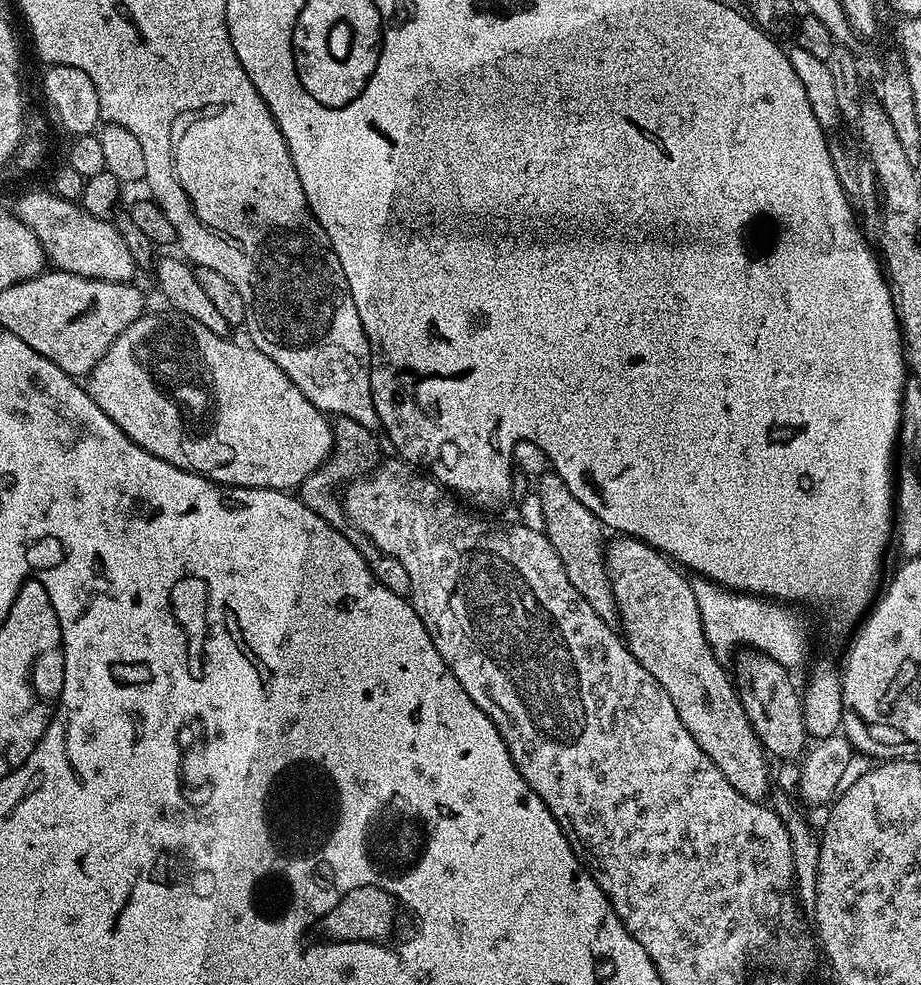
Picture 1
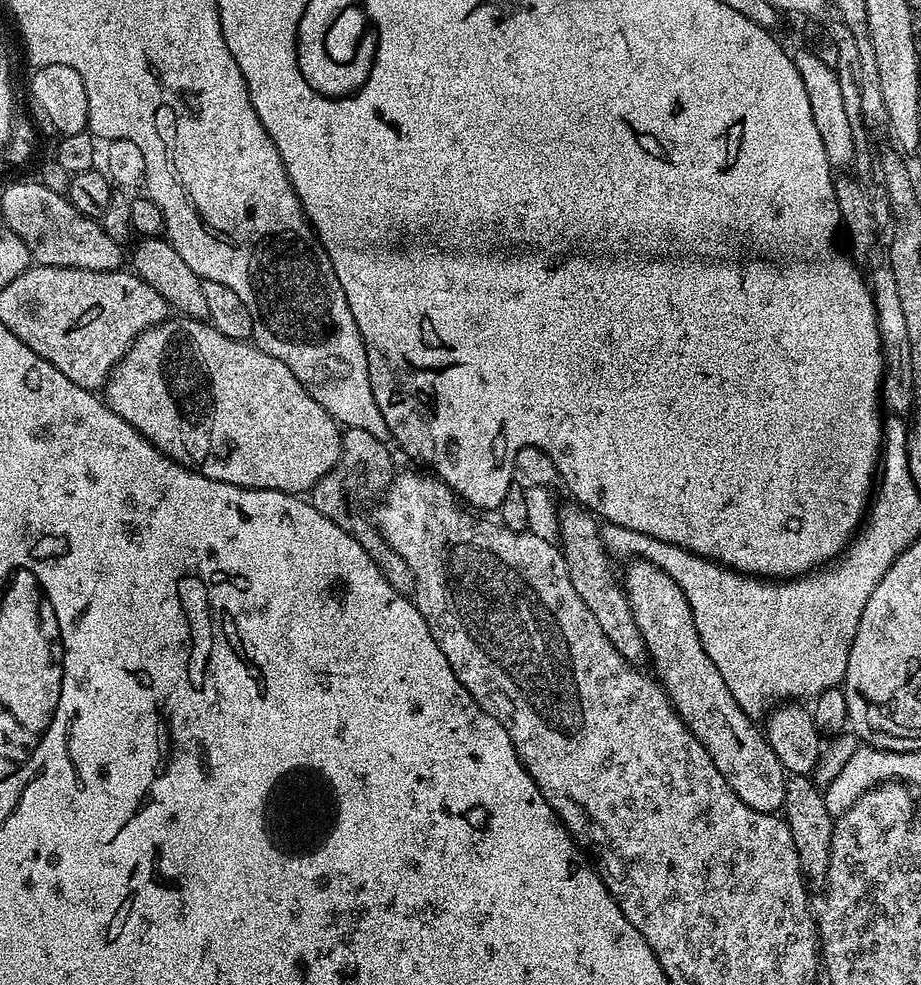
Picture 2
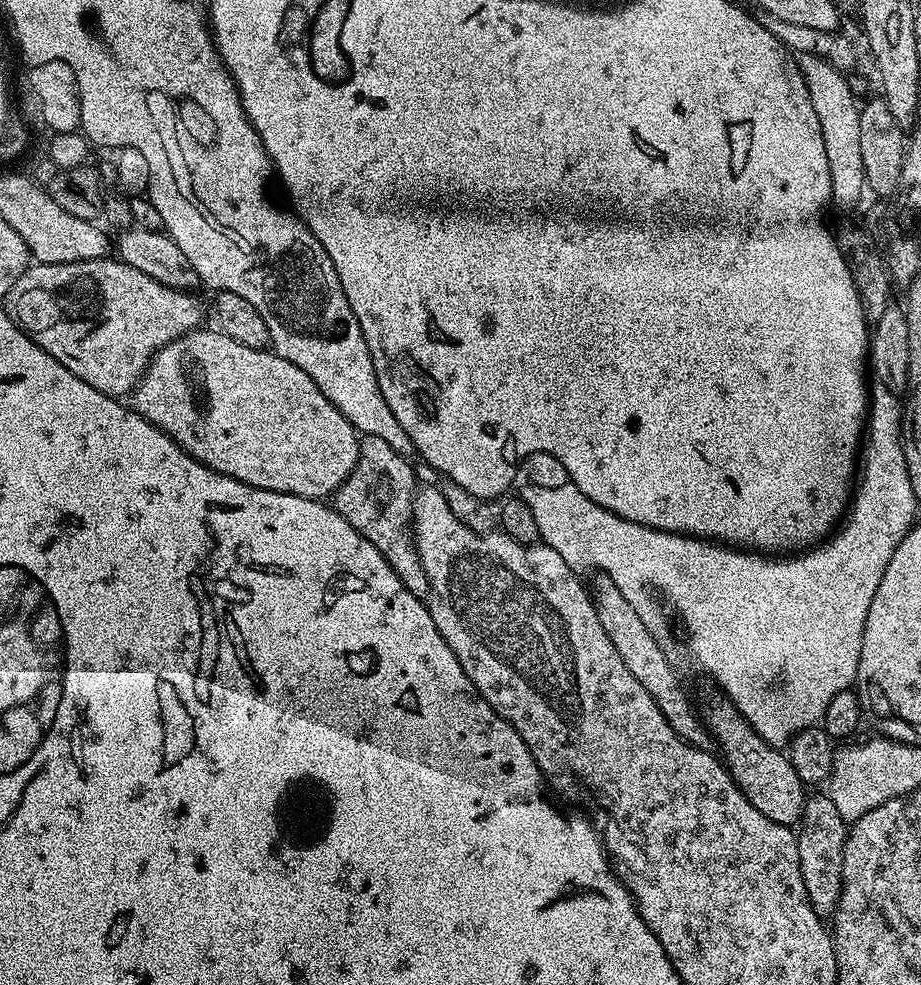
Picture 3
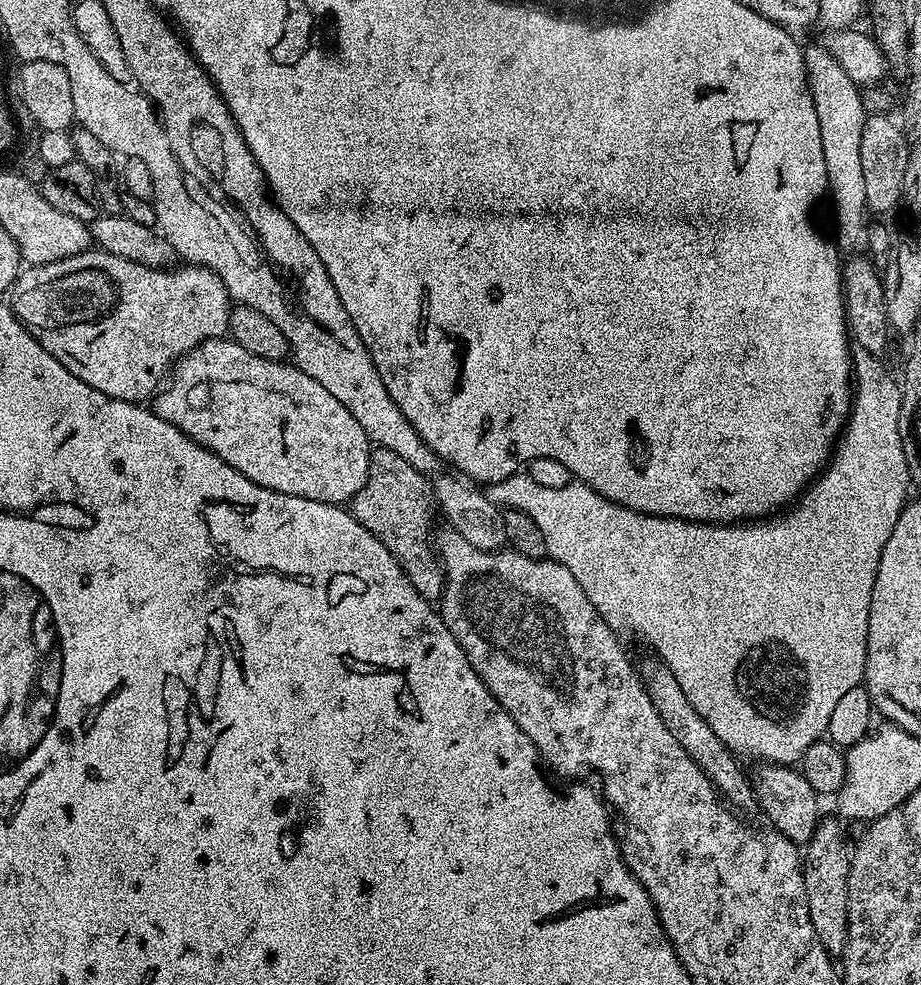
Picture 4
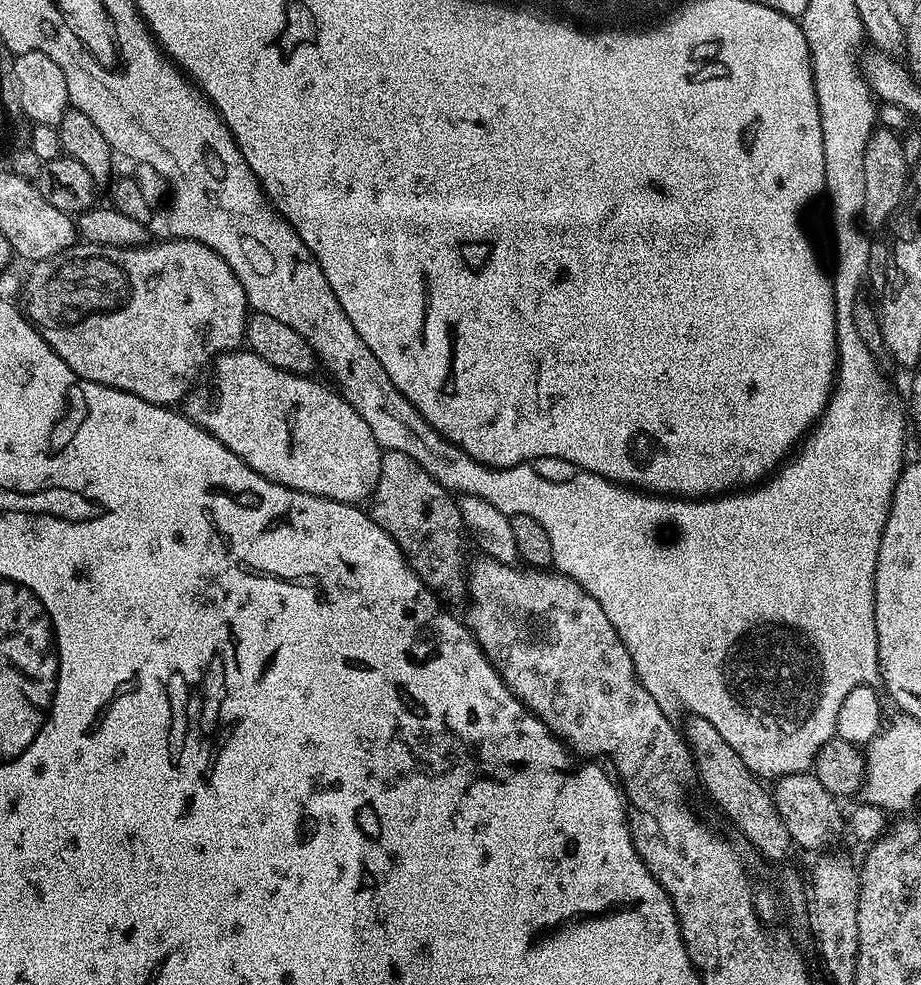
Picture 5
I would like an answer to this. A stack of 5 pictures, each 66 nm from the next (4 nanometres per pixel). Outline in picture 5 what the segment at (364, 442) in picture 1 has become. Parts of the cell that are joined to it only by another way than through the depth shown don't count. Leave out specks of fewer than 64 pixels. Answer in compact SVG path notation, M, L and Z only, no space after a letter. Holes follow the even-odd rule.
M385 451L380 457L376 489L370 497L370 515L402 550L418 578L441 601L464 600L470 571L470 540L466 535L457 499L442 487L414 458Z

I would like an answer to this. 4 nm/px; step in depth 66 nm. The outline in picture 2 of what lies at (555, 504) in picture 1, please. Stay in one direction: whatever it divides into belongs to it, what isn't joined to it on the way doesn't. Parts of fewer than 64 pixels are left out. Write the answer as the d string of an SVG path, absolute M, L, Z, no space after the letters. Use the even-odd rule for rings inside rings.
M570 508L561 513L558 540L570 573L570 582L582 602L589 607L590 614L597 619L598 626L606 634L606 638L610 639L611 645L627 661L637 666L643 665L647 661L645 640L634 622L632 608L623 585L610 566L612 560L605 549L599 521L597 524L591 516L593 515L589 511L582 508Z

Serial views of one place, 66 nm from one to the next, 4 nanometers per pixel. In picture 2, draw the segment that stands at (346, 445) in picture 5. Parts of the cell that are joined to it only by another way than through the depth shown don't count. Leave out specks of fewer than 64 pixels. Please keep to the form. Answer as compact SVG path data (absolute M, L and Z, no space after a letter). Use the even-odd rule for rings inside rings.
M169 318L163 324L147 328L129 348L128 355L117 364L116 371L108 378L106 385L108 407L114 410L114 414L130 422L130 426L134 426L134 430L138 430L138 434L142 434L159 452L164 452L171 460L176 460L184 467L192 469L193 472L201 472L206 478L233 484L239 488L265 488L293 494L311 493L313 486L326 474L330 474L330 470L334 470L336 464L340 463L340 453L344 449L341 425L336 423L336 419L326 409L318 406L316 399L304 389L302 382L290 370L290 366L266 354L263 347L247 348L249 345L245 341L226 337L211 323L204 320L176 319L180 320Z

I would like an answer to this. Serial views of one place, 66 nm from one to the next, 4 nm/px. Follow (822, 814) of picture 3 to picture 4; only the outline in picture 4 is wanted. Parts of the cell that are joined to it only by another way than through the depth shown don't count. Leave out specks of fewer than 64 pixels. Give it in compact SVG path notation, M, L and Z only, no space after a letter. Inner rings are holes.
M823 817L802 850L803 882L806 884L807 905L810 922L814 925L818 940L829 955L841 955L848 940L848 882L851 853L846 846L841 826L832 818ZM817 846L822 847L822 859L816 854Z

